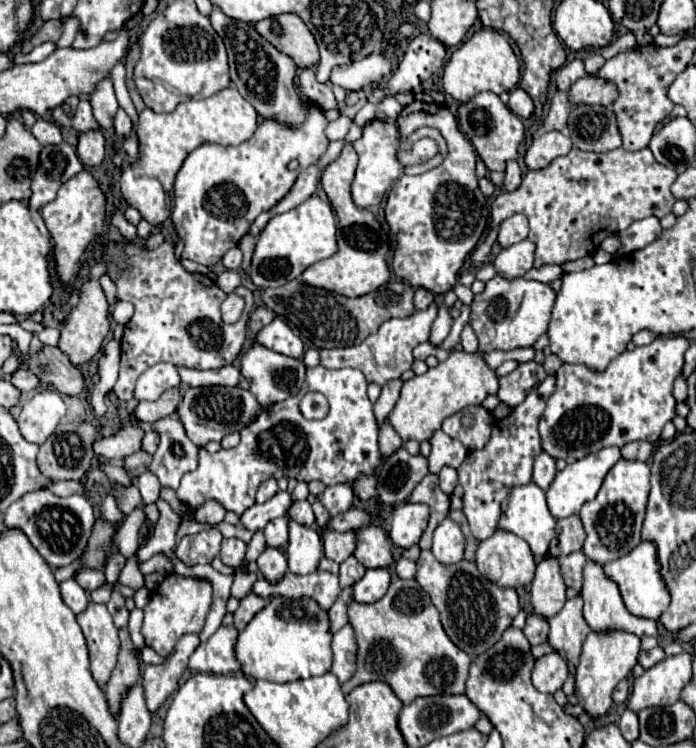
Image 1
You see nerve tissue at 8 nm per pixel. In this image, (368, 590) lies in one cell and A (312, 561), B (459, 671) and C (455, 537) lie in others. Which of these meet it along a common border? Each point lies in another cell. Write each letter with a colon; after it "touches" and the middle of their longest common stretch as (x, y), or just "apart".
A: apart
B: touches (377, 600)
C: apart

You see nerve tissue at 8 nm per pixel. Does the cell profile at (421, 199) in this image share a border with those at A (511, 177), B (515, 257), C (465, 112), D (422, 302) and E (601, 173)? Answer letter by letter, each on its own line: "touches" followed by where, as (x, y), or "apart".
A: apart
B: apart
C: touches (465, 135)
D: touches (426, 290)
E: touches (489, 214)

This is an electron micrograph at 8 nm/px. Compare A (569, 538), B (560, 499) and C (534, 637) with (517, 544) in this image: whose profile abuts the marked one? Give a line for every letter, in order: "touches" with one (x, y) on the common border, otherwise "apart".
A: apart
B: apart
C: apart

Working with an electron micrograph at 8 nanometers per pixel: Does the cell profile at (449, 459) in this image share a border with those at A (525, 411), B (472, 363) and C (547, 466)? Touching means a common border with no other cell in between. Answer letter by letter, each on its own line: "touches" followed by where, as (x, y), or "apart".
A: touches (462, 461)
B: touches (434, 432)
C: apart

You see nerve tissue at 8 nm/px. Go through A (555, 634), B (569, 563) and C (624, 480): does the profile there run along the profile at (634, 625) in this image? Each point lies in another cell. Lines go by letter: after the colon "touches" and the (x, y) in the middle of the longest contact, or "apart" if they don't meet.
A: touches (582, 613)
B: touches (581, 574)
C: touches (596, 562)

